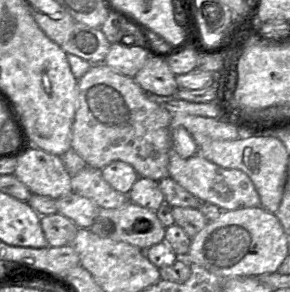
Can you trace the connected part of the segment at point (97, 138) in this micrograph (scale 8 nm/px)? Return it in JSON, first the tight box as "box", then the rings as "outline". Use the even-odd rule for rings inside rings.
{"box":[71,64,172,182],"outline":[[[103,64],[92,65],[77,82],[79,107],[72,125],[71,148],[88,167],[102,170],[113,161],[131,165],[139,177],[159,182],[169,177],[172,114],[150,101],[134,78]]]}

